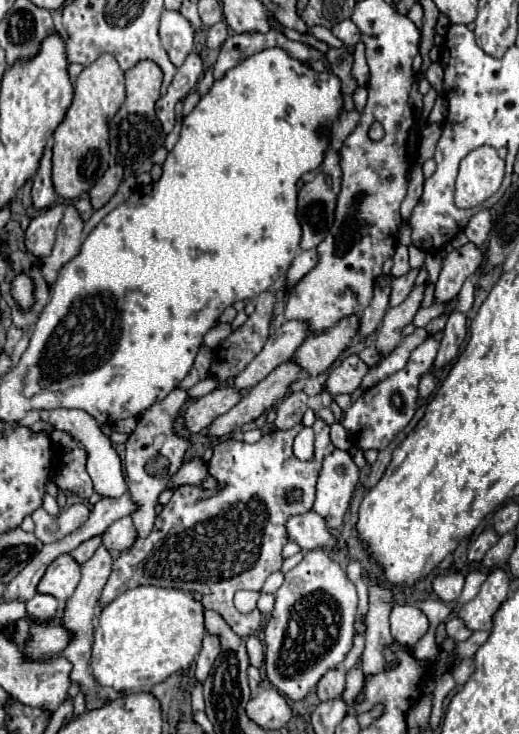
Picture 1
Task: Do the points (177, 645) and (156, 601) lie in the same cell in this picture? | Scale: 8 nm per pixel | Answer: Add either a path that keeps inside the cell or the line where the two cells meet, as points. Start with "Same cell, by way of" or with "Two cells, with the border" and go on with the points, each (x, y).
Same cell, by way of (155, 628)

